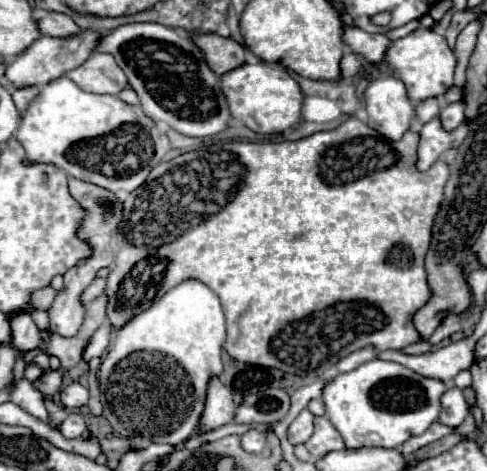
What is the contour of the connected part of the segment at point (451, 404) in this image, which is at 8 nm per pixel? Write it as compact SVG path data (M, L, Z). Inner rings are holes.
M451 386L441 398L439 422L447 426L459 426L467 414L469 414L469 408L463 398L463 390L459 390L457 386Z

